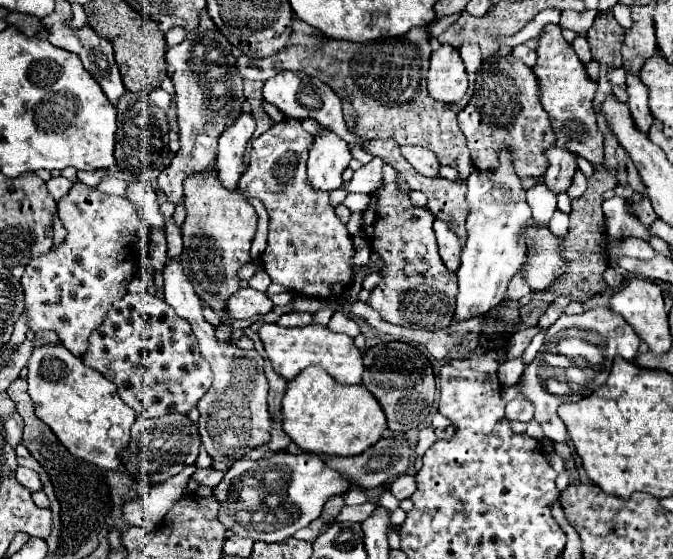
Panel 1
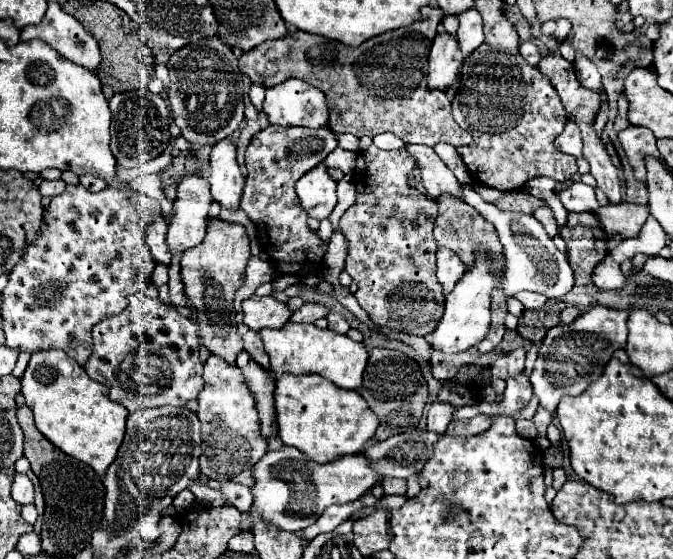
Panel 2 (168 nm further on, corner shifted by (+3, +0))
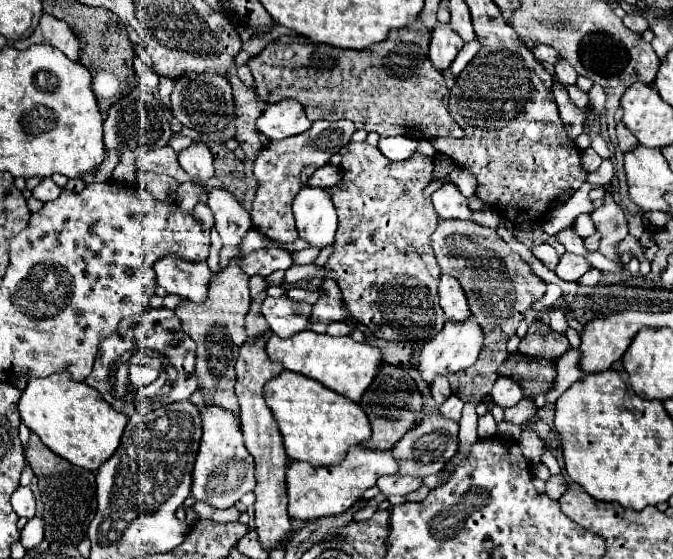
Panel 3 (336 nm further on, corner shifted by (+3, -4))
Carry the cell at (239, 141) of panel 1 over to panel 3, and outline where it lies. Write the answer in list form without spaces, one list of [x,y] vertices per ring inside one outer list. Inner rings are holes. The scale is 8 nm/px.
[[[210,191],[208,205],[216,217],[216,231],[222,239],[220,269],[226,269],[234,259],[242,259],[242,237],[250,231],[252,219],[230,191]]]

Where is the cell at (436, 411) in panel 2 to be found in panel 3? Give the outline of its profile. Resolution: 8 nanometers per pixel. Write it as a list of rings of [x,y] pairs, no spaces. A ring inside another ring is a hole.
[[[452,395],[452,397],[448,397],[448,399],[444,401],[444,405],[440,407],[440,415],[442,415],[442,417],[448,417],[448,419],[452,419],[452,421],[460,421],[462,407],[464,407],[464,403],[462,403],[456,395]]]

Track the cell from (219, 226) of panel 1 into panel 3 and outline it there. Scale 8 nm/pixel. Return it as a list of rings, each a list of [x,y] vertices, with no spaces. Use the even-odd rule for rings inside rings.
[[[234,261],[228,269],[216,273],[216,279],[210,283],[208,299],[202,305],[182,301],[176,309],[176,315],[182,323],[182,331],[198,345],[196,351],[196,375],[198,387],[204,391],[204,405],[222,405],[226,411],[240,415],[240,403],[234,393],[236,371],[234,363],[238,359],[238,349],[246,341],[244,317],[250,311],[250,291],[248,275]]]

